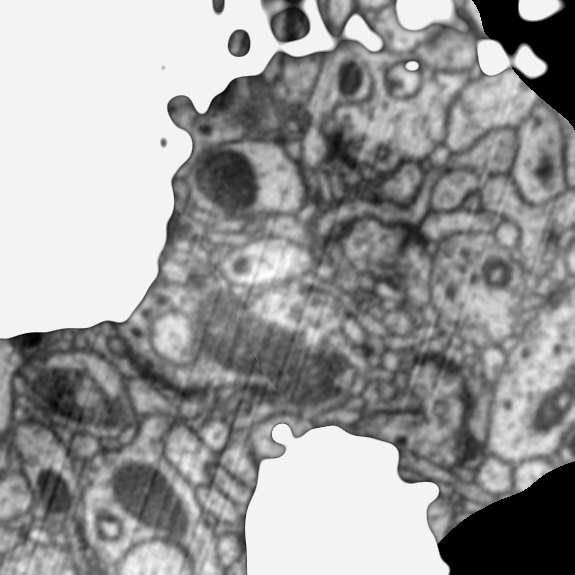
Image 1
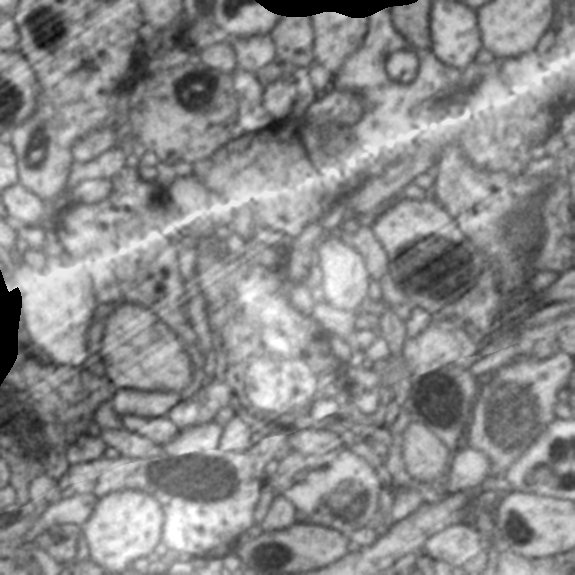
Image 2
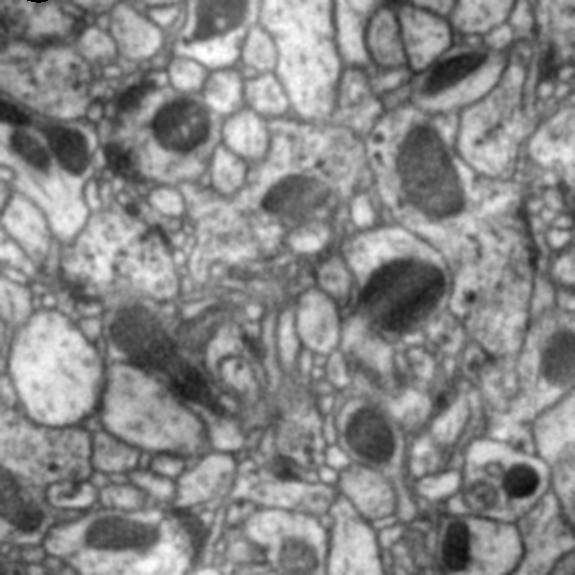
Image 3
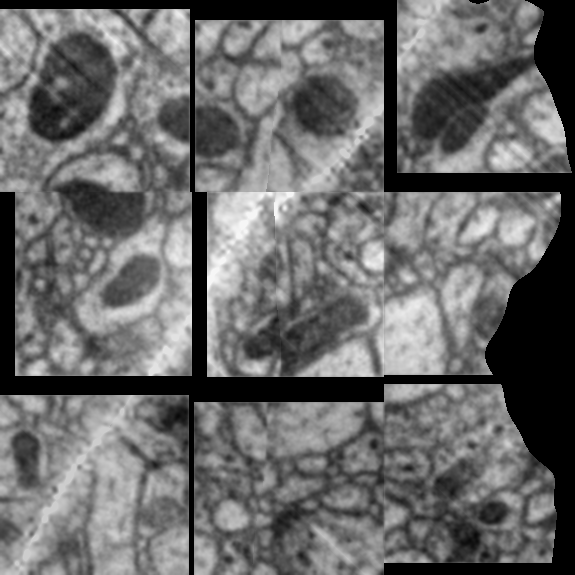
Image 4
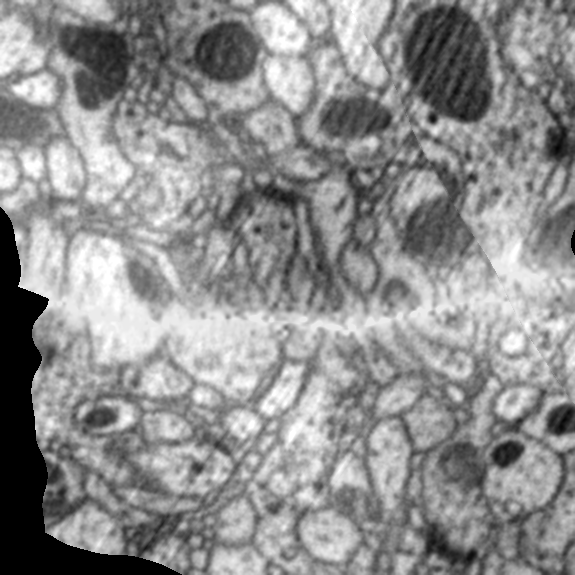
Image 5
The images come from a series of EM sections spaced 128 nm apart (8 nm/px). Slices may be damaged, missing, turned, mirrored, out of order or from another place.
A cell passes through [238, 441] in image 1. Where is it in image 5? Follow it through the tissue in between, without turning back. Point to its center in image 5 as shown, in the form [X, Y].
[157, 380]

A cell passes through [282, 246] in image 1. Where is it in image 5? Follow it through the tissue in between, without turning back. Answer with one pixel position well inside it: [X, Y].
[357, 267]

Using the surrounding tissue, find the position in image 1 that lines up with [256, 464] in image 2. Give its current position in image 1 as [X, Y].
[132, 446]

